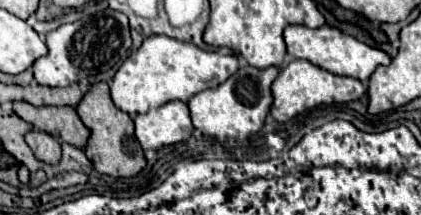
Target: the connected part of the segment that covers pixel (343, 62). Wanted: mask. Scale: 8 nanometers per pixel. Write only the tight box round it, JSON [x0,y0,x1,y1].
[285,25,391,83]

